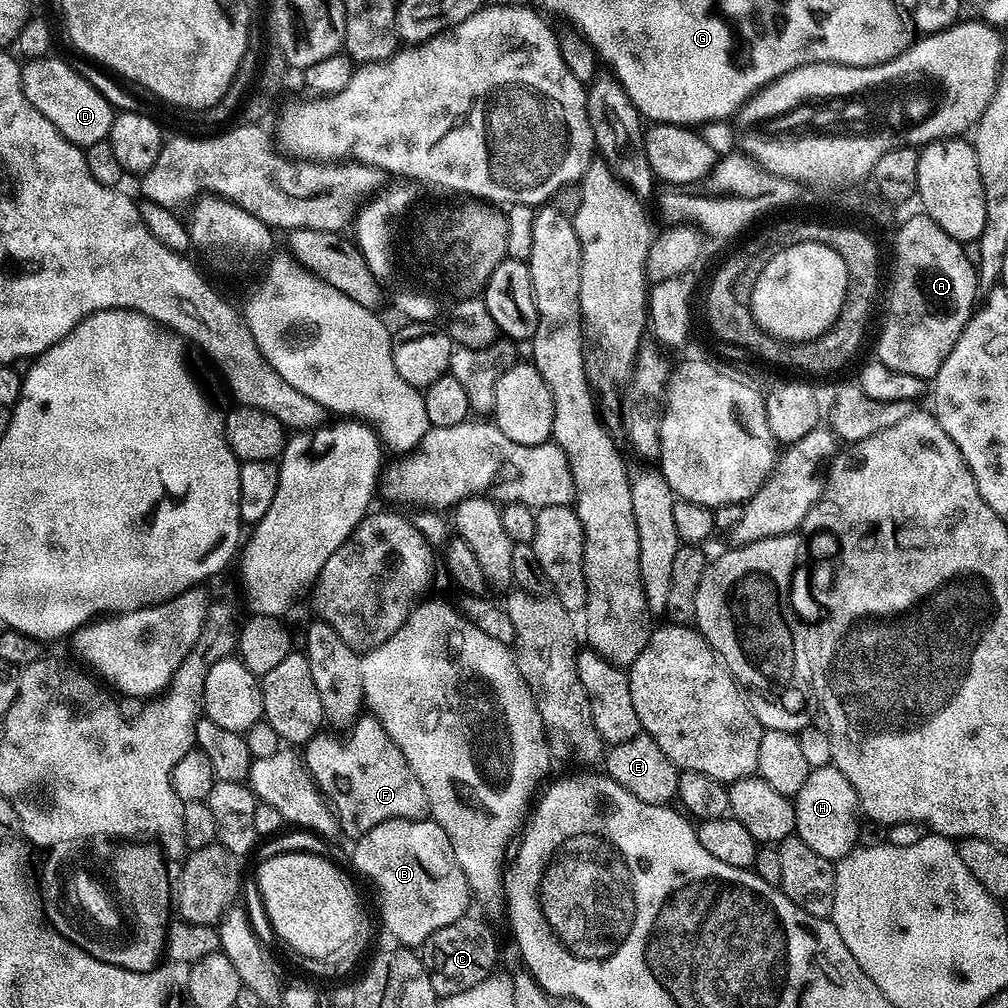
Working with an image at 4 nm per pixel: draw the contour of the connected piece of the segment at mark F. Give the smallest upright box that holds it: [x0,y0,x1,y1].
[302,714,429,838]

